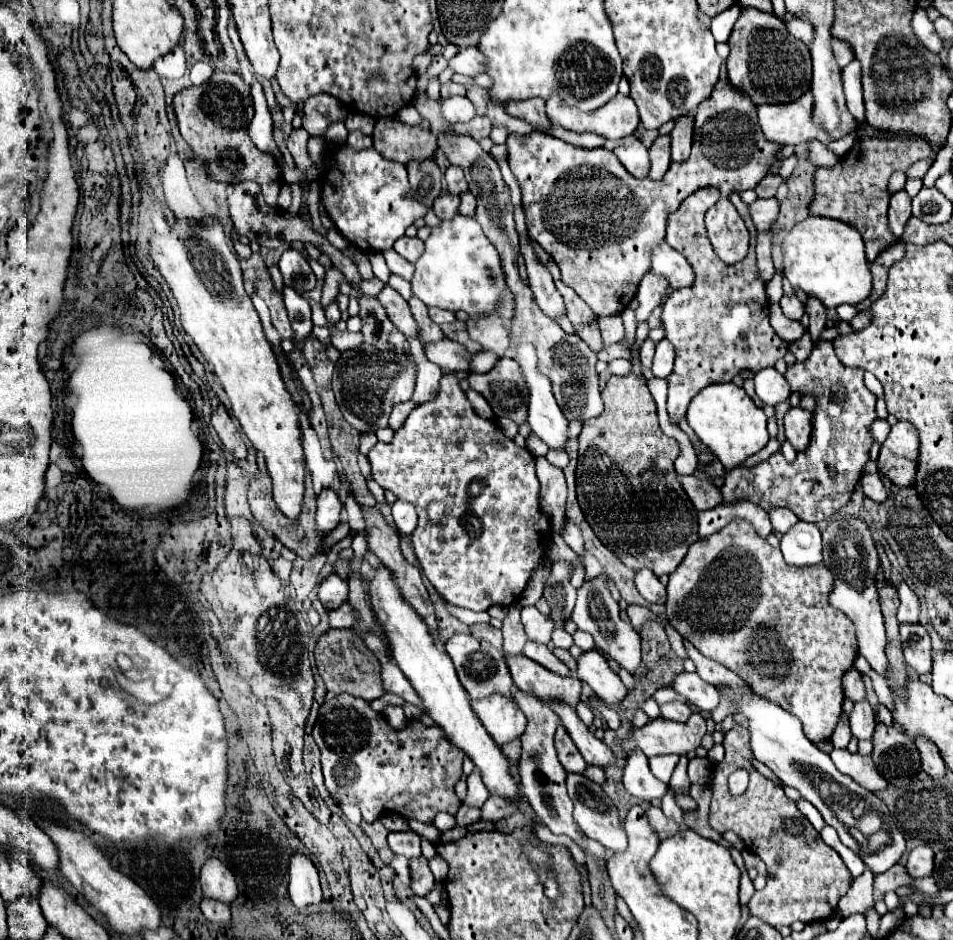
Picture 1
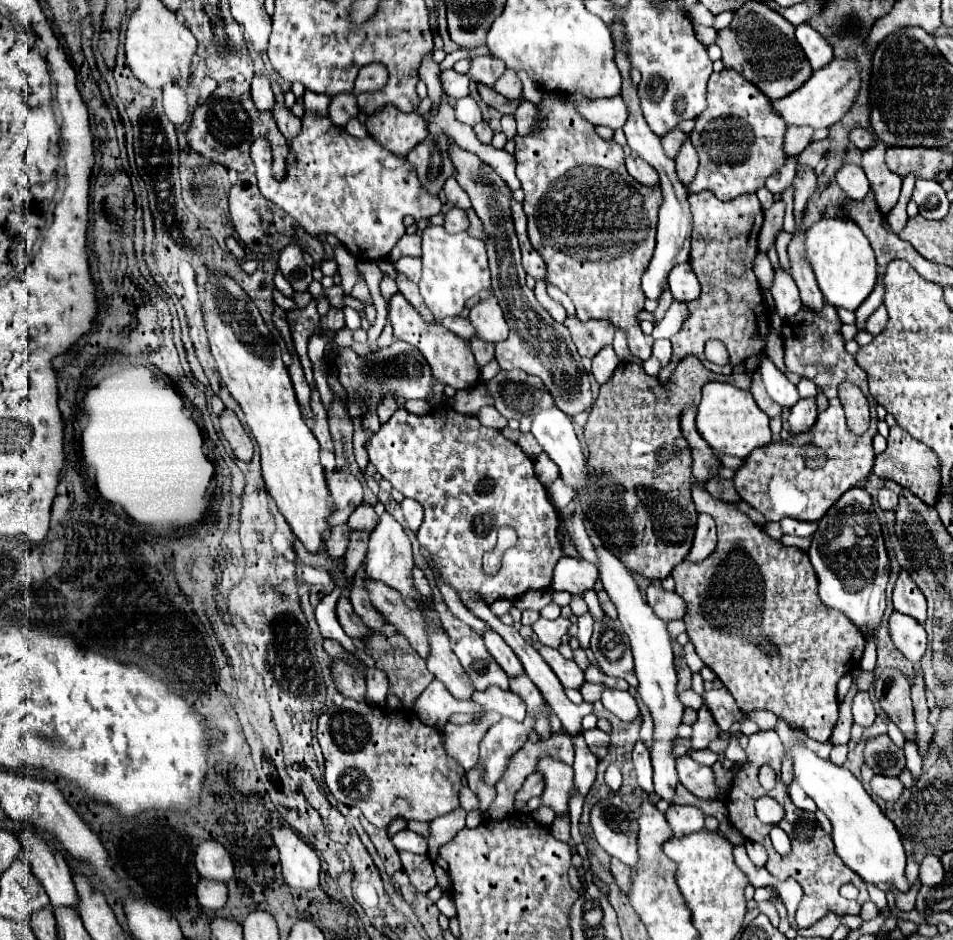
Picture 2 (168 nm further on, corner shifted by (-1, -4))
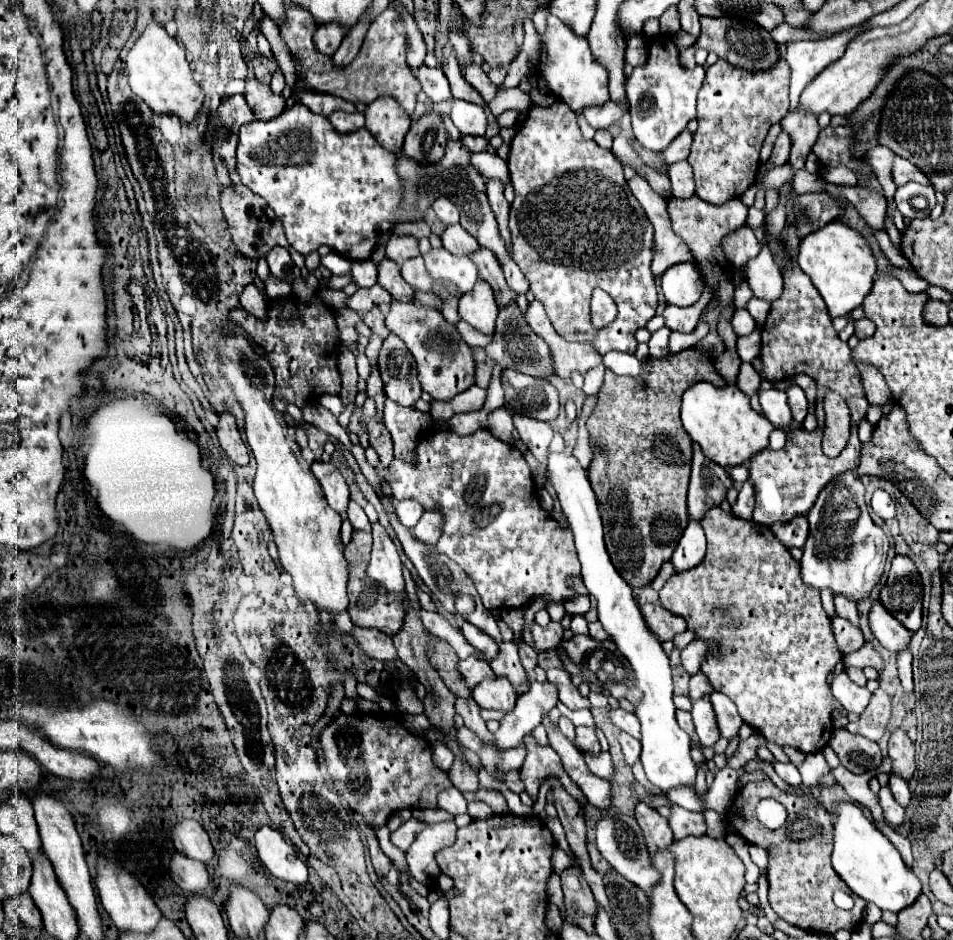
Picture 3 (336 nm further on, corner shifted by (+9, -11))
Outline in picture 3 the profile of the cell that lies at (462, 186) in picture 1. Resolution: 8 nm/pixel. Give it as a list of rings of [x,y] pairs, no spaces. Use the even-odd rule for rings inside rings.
[[[437,198],[433,202],[433,210],[437,214],[437,218],[443,222],[443,224],[457,224],[459,222],[459,210],[455,204],[451,204],[447,198]]]

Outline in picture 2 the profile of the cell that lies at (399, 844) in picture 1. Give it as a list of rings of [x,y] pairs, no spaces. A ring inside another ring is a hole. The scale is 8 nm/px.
[[[403,829],[401,833],[393,835],[391,843],[395,845],[397,851],[411,851],[417,855],[427,855],[427,841],[409,829]]]

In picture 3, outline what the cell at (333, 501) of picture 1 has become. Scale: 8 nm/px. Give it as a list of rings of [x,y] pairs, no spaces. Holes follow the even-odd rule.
[[[313,462],[311,472],[319,480],[327,504],[335,512],[345,514],[347,504],[349,504],[349,490],[347,490],[347,484],[345,484],[341,472],[337,470],[337,466],[331,462]]]

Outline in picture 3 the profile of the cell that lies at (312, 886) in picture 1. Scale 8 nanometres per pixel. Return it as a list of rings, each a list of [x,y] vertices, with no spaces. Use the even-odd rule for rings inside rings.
[[[263,826],[255,834],[255,846],[259,860],[269,868],[269,872],[281,880],[303,884],[307,882],[307,866],[299,860],[293,844],[285,840],[279,830]]]

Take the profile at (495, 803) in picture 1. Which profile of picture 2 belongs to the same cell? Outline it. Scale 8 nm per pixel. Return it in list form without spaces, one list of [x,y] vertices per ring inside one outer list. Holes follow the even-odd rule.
[[[531,773],[531,775],[525,779],[523,787],[517,791],[515,801],[523,801],[523,803],[527,803],[531,797],[539,797],[539,795],[541,795],[541,789],[543,789],[543,785],[541,785],[541,777],[537,777],[535,773]]]

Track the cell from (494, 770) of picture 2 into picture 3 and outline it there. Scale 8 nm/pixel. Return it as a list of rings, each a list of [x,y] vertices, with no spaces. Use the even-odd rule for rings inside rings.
[[[531,682],[531,690],[517,698],[513,712],[505,714],[499,730],[493,734],[497,746],[507,750],[523,744],[523,738],[541,724],[543,712],[549,712],[559,702],[557,692],[557,686],[551,682]]]

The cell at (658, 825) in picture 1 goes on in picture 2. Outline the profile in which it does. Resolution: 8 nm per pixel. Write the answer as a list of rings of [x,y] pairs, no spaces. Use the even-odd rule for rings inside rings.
[[[671,805],[669,811],[665,813],[667,823],[673,829],[673,837],[685,837],[689,833],[701,831],[703,825],[703,811],[697,807],[689,807],[689,805]]]

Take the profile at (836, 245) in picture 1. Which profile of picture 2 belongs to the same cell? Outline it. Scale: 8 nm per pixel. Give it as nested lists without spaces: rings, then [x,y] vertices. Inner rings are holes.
[[[821,219],[805,231],[805,259],[809,261],[825,303],[855,311],[877,281],[875,253],[863,231],[849,219]]]

